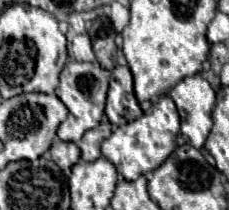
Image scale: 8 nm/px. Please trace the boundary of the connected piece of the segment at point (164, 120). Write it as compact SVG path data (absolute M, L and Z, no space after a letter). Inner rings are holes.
M164 95L164 97L160 97L158 103L152 105L152 111L150 111L150 113L144 113L140 119L130 121L130 123L126 123L126 125L122 125L122 127L116 127L116 129L112 131L112 135L102 143L102 155L104 155L108 161L114 163L116 171L118 171L120 175L124 175L126 181L136 181L140 175L158 169L158 167L168 159L168 155L176 149L176 135L178 135L178 133L180 133L180 117L178 117L176 105L174 105L174 101L172 101L170 95Z

